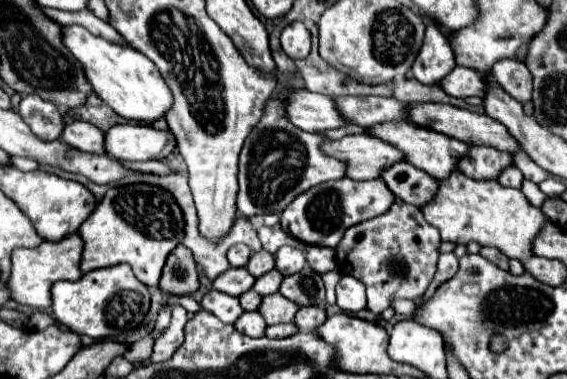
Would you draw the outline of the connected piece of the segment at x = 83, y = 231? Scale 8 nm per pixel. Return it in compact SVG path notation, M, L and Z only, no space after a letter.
M149 184L111 188L81 224L79 236L83 238L81 272L129 264L139 282L157 286L167 254L183 240L183 216L173 196L161 188Z

